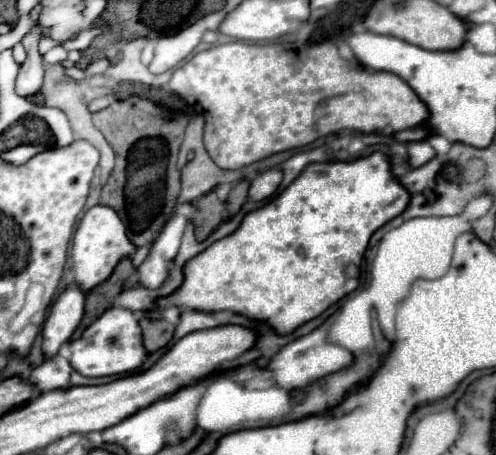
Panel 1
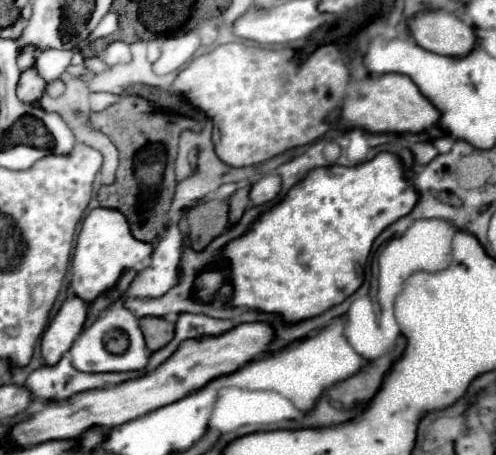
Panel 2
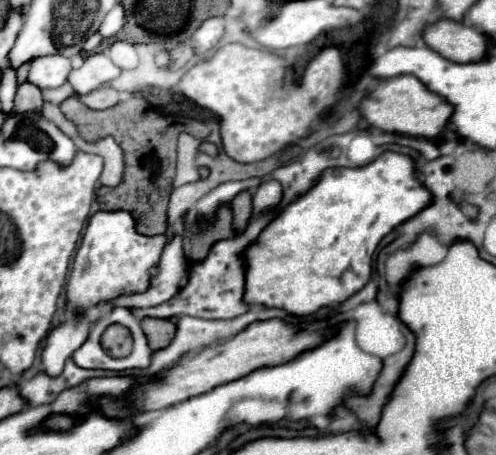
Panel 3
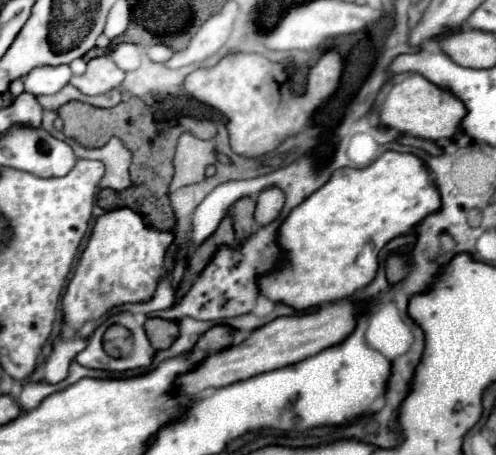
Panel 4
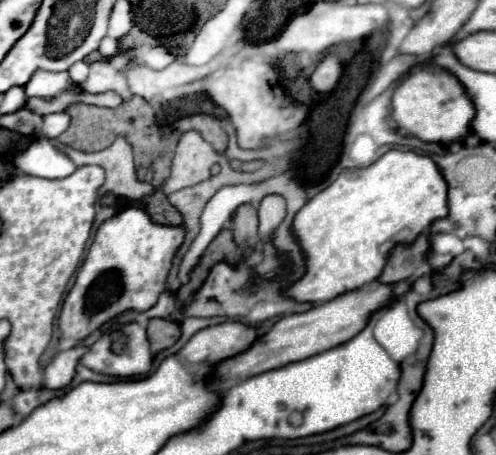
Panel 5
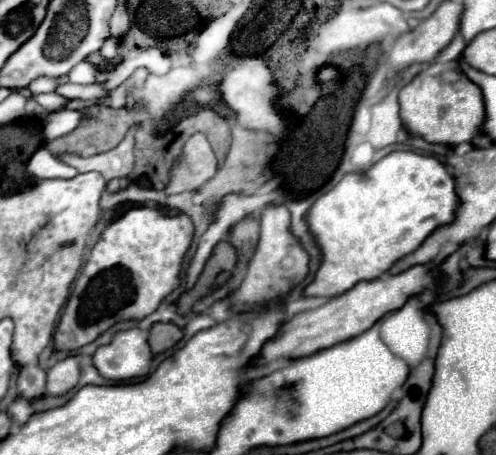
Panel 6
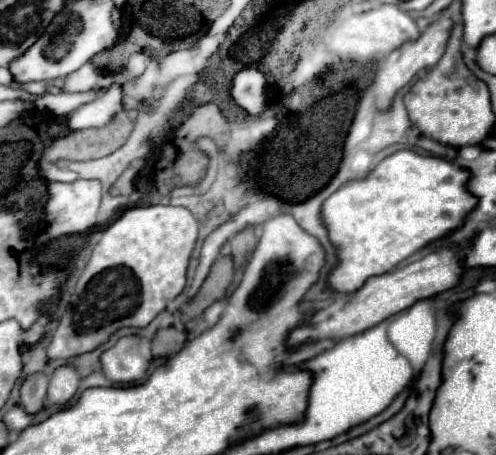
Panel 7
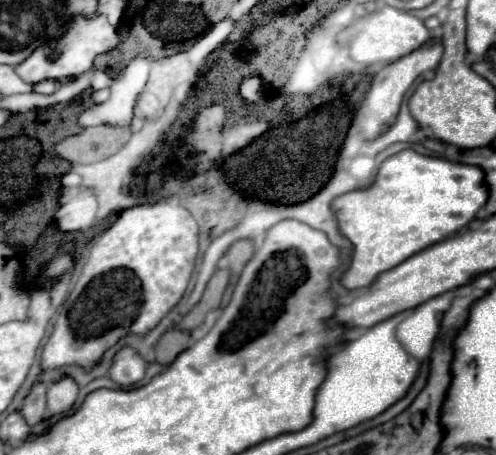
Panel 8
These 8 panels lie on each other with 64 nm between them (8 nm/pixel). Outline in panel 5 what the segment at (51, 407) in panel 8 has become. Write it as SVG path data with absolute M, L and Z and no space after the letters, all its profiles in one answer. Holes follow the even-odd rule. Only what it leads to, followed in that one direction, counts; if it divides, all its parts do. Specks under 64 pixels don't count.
M74 346L70 350L58 352L56 358L44 368L44 386L64 388L74 378L76 364L84 352L86 352L86 346Z

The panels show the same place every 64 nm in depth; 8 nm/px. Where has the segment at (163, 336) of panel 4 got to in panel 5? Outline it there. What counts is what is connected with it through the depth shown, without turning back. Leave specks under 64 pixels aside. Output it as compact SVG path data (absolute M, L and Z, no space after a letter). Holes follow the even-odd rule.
M152 318L148 322L148 340L152 346L152 352L160 352L164 348L170 348L180 338L180 326L178 322L164 320L164 318Z

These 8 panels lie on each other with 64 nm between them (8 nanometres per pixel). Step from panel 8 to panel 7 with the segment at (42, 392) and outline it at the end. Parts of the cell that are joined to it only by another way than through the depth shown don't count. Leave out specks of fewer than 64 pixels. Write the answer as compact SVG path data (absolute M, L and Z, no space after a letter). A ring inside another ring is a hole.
M30 374L20 388L20 402L28 414L36 414L46 404L46 374Z

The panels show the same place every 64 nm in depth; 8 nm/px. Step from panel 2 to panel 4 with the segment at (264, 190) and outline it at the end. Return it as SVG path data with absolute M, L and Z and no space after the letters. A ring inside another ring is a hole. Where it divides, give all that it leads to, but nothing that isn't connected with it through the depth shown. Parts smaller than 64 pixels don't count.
M276 186L264 188L256 198L256 212L254 212L256 224L264 226L272 222L280 214L282 206L284 206L284 192Z

